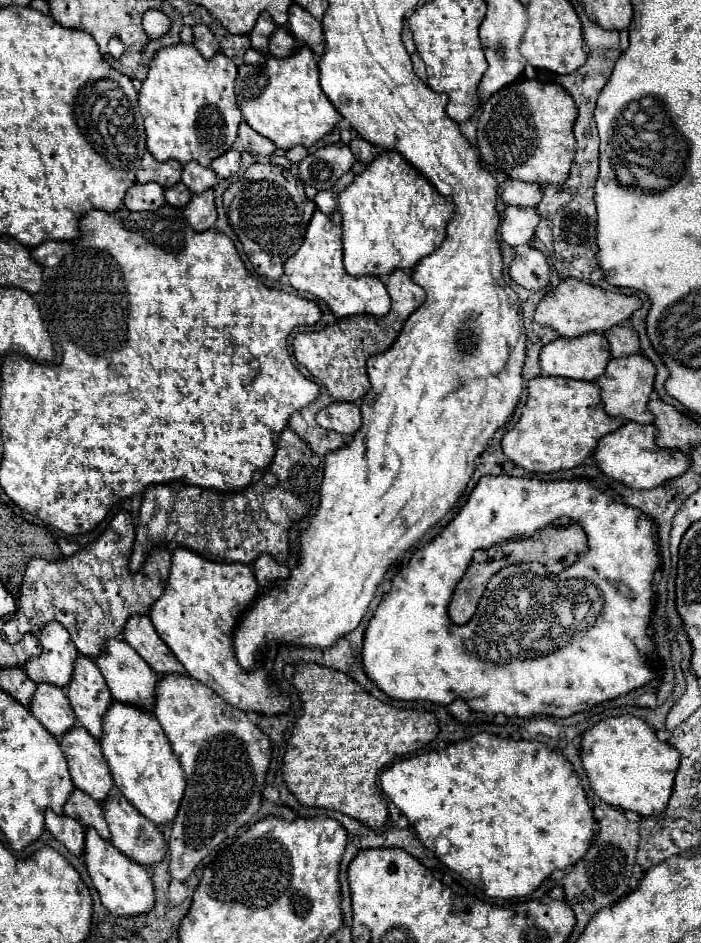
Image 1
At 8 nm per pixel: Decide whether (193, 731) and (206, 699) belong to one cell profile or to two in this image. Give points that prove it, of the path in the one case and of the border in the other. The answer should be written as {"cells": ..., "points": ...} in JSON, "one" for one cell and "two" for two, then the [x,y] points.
{"cells":"one","points":[[201,732]]}

